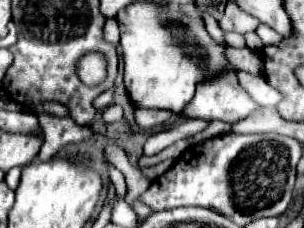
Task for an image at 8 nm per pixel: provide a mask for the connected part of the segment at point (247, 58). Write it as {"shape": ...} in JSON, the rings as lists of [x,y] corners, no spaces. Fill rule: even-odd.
{"shape":[[[227,48],[227,58],[233,62],[239,70],[245,70],[249,74],[263,74],[263,60],[259,52],[253,52],[249,48]]]}

